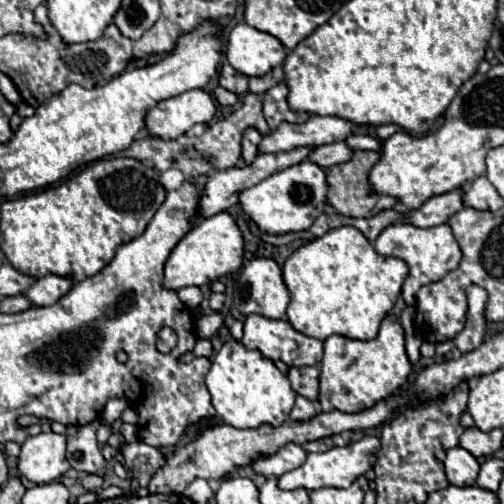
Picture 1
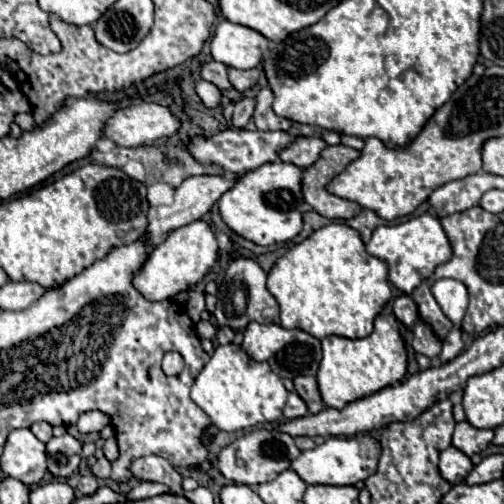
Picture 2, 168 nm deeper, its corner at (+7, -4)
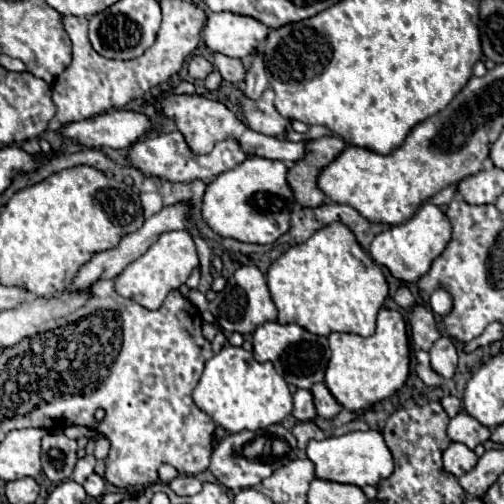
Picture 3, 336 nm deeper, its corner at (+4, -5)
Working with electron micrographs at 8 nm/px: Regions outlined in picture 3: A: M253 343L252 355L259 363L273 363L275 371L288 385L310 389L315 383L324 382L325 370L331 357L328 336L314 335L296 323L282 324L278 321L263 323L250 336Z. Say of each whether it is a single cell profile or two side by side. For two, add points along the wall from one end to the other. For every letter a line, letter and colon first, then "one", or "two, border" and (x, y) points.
A: one

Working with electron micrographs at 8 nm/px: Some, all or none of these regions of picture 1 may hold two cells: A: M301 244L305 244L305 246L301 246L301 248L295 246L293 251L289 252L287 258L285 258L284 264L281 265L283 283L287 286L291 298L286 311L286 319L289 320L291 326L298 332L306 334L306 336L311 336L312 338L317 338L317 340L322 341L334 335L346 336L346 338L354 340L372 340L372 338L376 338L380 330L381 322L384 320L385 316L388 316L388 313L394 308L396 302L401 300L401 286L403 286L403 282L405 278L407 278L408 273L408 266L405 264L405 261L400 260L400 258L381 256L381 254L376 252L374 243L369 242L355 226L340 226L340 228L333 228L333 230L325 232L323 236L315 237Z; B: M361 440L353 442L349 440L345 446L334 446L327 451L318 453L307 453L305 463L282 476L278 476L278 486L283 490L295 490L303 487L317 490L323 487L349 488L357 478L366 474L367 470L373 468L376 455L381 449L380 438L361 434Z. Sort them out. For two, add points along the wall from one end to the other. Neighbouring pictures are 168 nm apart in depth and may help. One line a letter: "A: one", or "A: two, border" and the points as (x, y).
A: one
B: one

